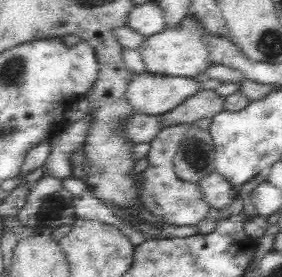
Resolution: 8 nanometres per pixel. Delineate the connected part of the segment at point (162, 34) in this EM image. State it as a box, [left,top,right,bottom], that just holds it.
[137,16,212,77]

